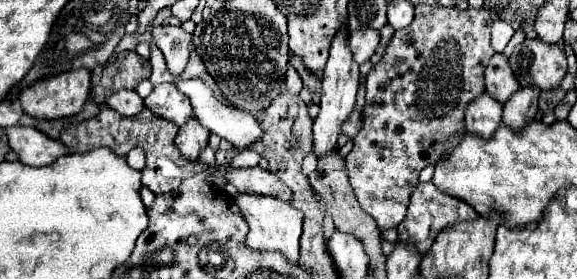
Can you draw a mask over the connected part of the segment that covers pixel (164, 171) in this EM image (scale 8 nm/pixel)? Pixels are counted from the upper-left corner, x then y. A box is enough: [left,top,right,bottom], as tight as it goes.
[58,109,202,193]

